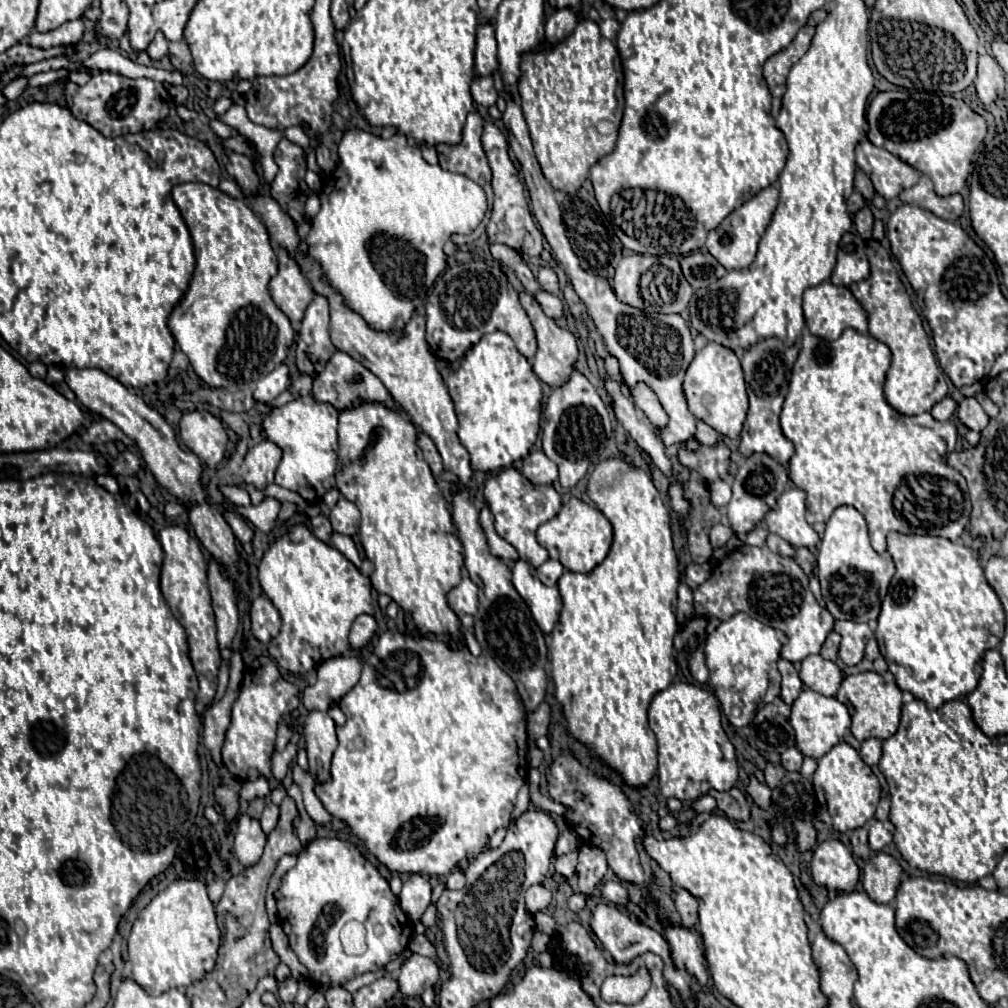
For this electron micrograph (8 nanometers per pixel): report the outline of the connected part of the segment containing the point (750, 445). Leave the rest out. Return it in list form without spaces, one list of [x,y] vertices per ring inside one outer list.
[[[777,338],[763,340],[763,342],[751,346],[743,354],[741,366],[745,372],[747,394],[749,394],[749,412],[747,412],[747,420],[745,420],[745,426],[741,432],[741,444],[739,444],[739,452],[743,456],[749,456],[753,452],[765,452],[771,458],[775,458],[777,462],[781,462],[783,466],[789,464],[789,458],[793,456],[795,446],[781,432],[779,414],[781,414],[785,394],[789,390],[789,374],[791,374],[793,362],[797,360],[797,354],[799,354],[799,350],[795,346],[785,348]]]

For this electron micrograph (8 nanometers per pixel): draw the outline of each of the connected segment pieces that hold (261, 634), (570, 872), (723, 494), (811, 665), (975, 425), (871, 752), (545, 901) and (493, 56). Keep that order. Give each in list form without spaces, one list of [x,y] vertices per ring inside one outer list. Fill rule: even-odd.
[[[261,594],[259,598],[255,598],[251,602],[249,611],[251,630],[253,630],[253,636],[261,642],[269,642],[271,638],[275,638],[281,630],[281,616],[277,612],[277,608],[273,606],[273,602]]]
[[[571,852],[571,854],[565,854],[565,856],[557,858],[555,872],[569,880],[571,876],[575,876],[575,866],[577,866],[577,852]]]
[[[719,480],[719,482],[715,482],[711,486],[711,502],[713,502],[713,506],[725,508],[729,504],[729,498],[731,498],[731,486],[727,482]]]
[[[819,654],[807,656],[801,662],[799,676],[805,686],[809,686],[813,692],[819,692],[823,696],[835,696],[843,682],[843,674],[839,666],[831,660],[821,658]]]
[[[965,398],[957,408],[957,416],[969,430],[975,432],[983,432],[985,426],[989,424],[989,416],[975,398]]]
[[[869,738],[869,740],[865,740],[863,742],[863,746],[861,746],[861,750],[859,750],[859,754],[861,754],[861,758],[869,764],[869,766],[873,766],[873,764],[877,764],[879,762],[879,758],[881,758],[881,740],[879,738]]]
[[[531,886],[527,892],[525,892],[525,906],[531,914],[539,912],[539,910],[545,910],[551,902],[551,892],[545,888],[545,886]]]
[[[493,24],[477,26],[477,50],[475,50],[475,74],[479,70],[497,70],[497,42]]]

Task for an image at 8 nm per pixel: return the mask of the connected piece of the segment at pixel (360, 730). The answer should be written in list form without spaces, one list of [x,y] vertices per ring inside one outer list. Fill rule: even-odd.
[[[387,630],[381,634],[379,644],[375,646],[373,654],[365,660],[361,680],[345,698],[341,698],[339,708],[347,716],[345,726],[337,728],[339,746],[333,754],[331,762],[331,782],[317,784],[315,792],[323,806],[335,816],[349,824],[351,832],[357,834],[367,850],[379,858],[391,872],[415,872],[415,874],[429,874],[429,876],[445,876],[449,874],[459,860],[467,858],[473,860],[481,850],[487,846],[491,834],[499,828],[505,828],[511,820],[511,812],[517,802],[517,792],[521,784],[527,780],[527,724],[525,724],[525,712],[517,694],[515,682],[493,662],[489,656],[473,656],[467,646],[453,650],[445,642],[429,640],[429,638],[413,638],[411,634],[401,634]],[[357,738],[365,738],[363,750],[349,750],[349,744]]]

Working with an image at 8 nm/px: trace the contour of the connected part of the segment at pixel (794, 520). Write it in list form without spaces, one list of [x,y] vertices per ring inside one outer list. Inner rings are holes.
[[[789,488],[777,500],[777,506],[765,516],[771,532],[787,540],[791,546],[815,546],[819,542],[817,532],[805,520],[805,492],[801,488]]]

